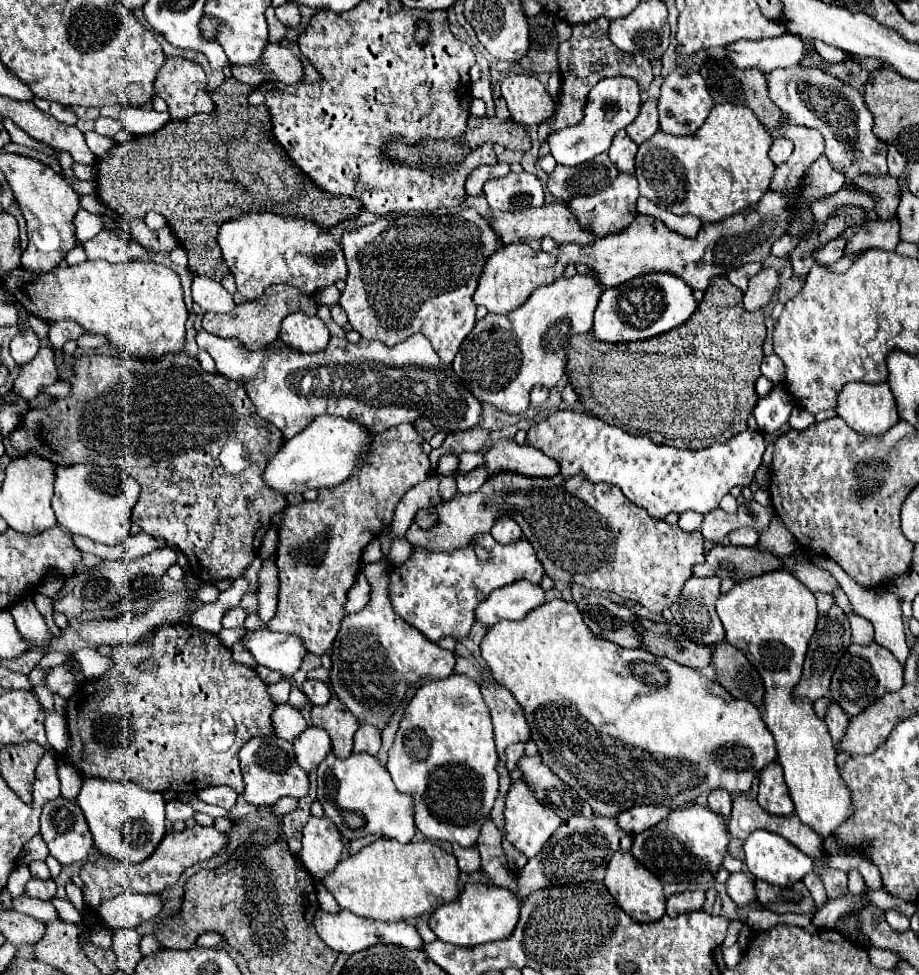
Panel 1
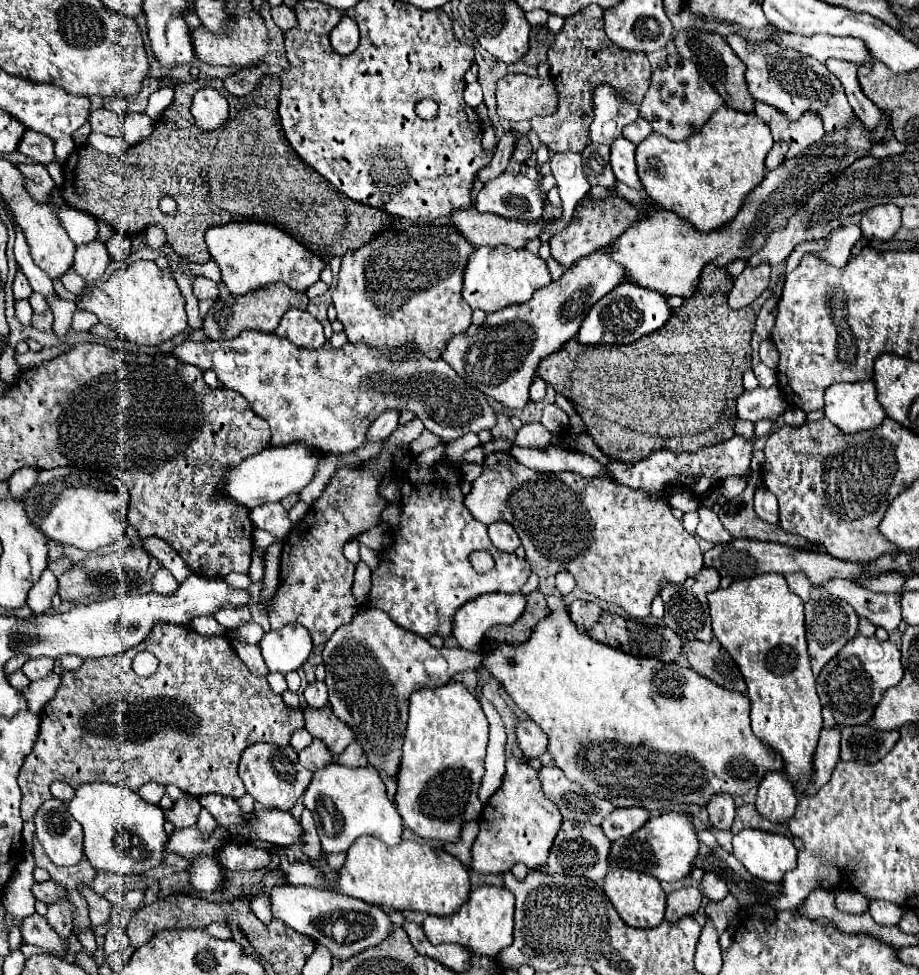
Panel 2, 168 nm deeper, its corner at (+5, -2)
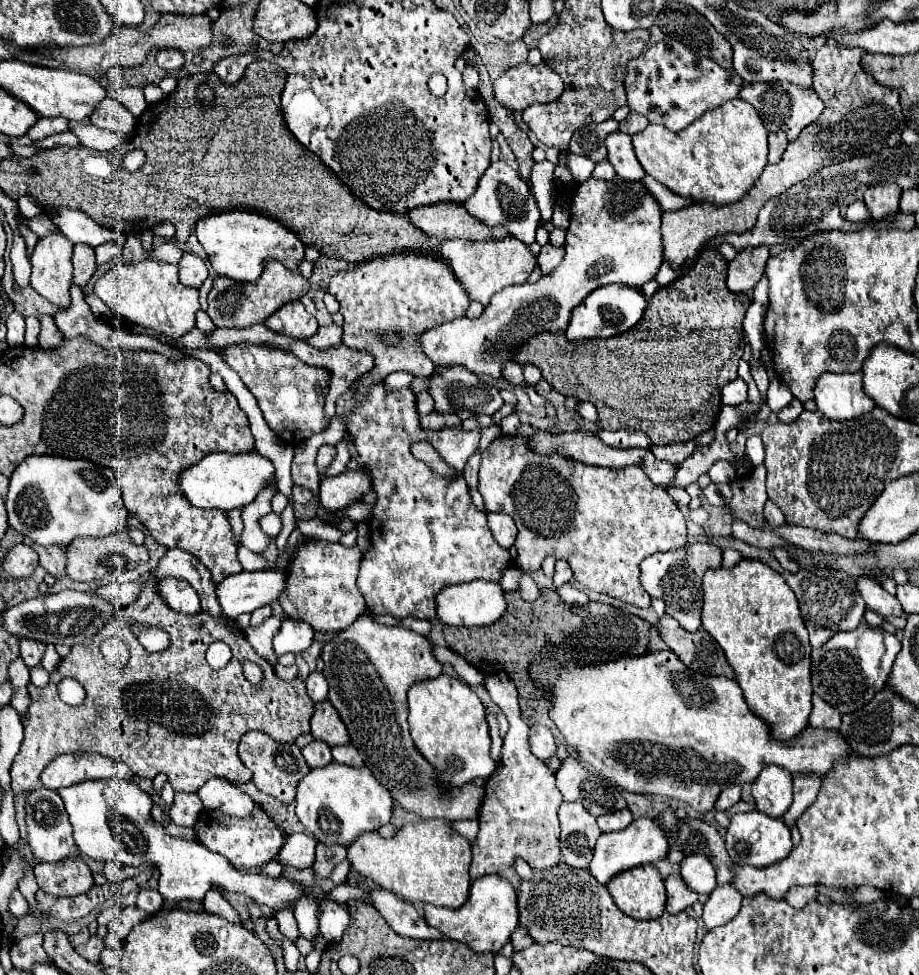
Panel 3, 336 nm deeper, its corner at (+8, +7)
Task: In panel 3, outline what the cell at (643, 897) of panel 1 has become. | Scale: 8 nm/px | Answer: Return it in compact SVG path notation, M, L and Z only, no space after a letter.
M648 864L628 870L608 882L608 892L616 906L636 920L652 920L662 916L666 908L666 890L660 872Z

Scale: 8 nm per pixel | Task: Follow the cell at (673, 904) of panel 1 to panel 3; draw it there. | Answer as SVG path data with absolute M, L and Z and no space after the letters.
M676 874L668 876L664 882L666 882L666 896L668 896L666 912L670 912L670 914L684 912L698 900L698 894L692 892L680 876L676 876Z

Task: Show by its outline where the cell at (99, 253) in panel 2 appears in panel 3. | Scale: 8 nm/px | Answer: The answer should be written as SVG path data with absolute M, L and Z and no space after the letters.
M74 244L74 254L72 254L72 262L74 262L74 284L84 288L86 282L92 278L92 274L96 272L96 258L94 258L94 248L88 244Z

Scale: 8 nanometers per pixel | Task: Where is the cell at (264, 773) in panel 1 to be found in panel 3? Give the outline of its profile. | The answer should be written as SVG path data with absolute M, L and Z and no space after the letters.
M262 732L244 734L240 740L238 754L240 754L240 760L244 762L244 766L248 766L252 770L252 774L254 774L252 780L258 786L258 790L270 794L272 798L276 798L282 804L290 804L296 798L298 782L310 772L304 756L296 744L280 744Z

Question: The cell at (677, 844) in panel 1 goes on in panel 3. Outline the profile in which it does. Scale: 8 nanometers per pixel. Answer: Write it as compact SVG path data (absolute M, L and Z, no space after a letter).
M638 818L628 828L618 830L618 832L608 832L598 838L596 848L594 848L594 856L588 864L588 872L600 884L608 884L608 880L612 880L616 874L620 874L624 870L666 858L666 852L668 852L668 840L666 840L662 828L658 826L658 822L648 820L648 818Z

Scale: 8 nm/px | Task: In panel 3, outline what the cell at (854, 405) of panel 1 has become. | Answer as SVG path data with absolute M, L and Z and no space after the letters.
M822 374L814 386L814 402L828 420L852 420L872 410L874 402L862 390L862 374Z

